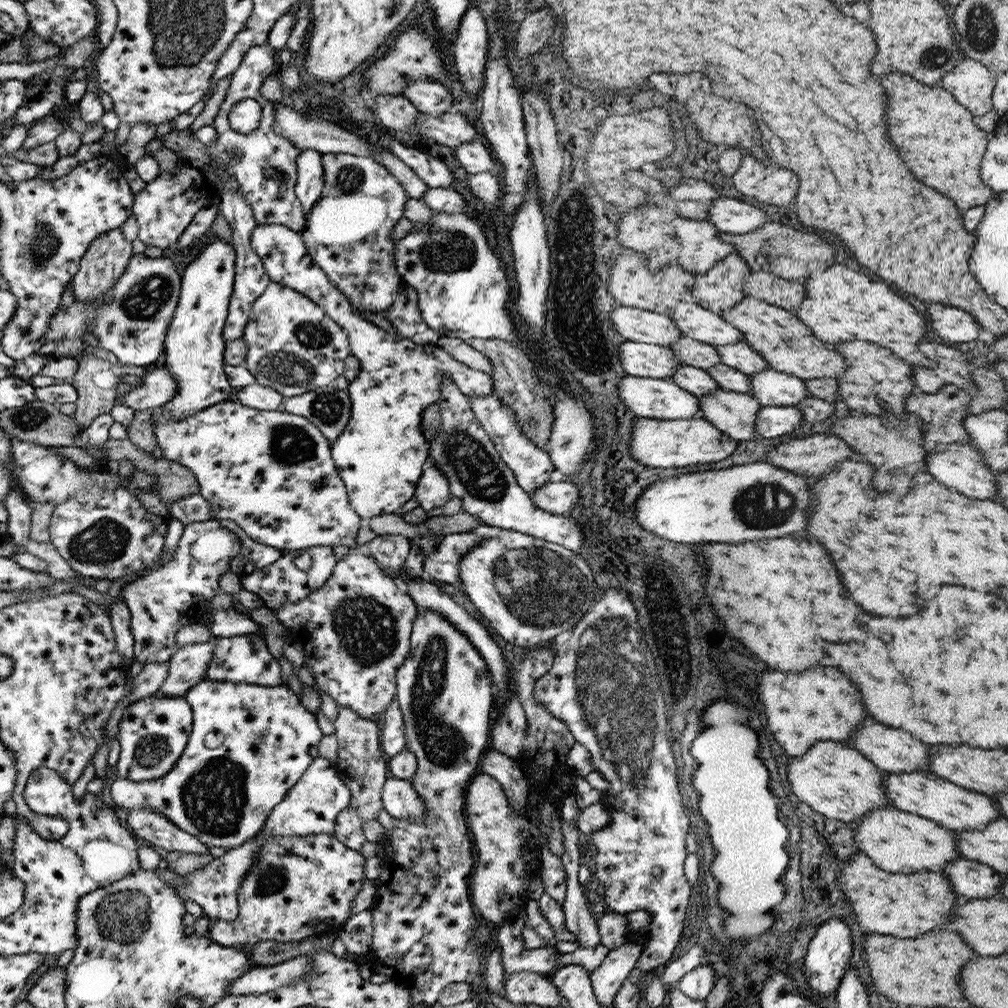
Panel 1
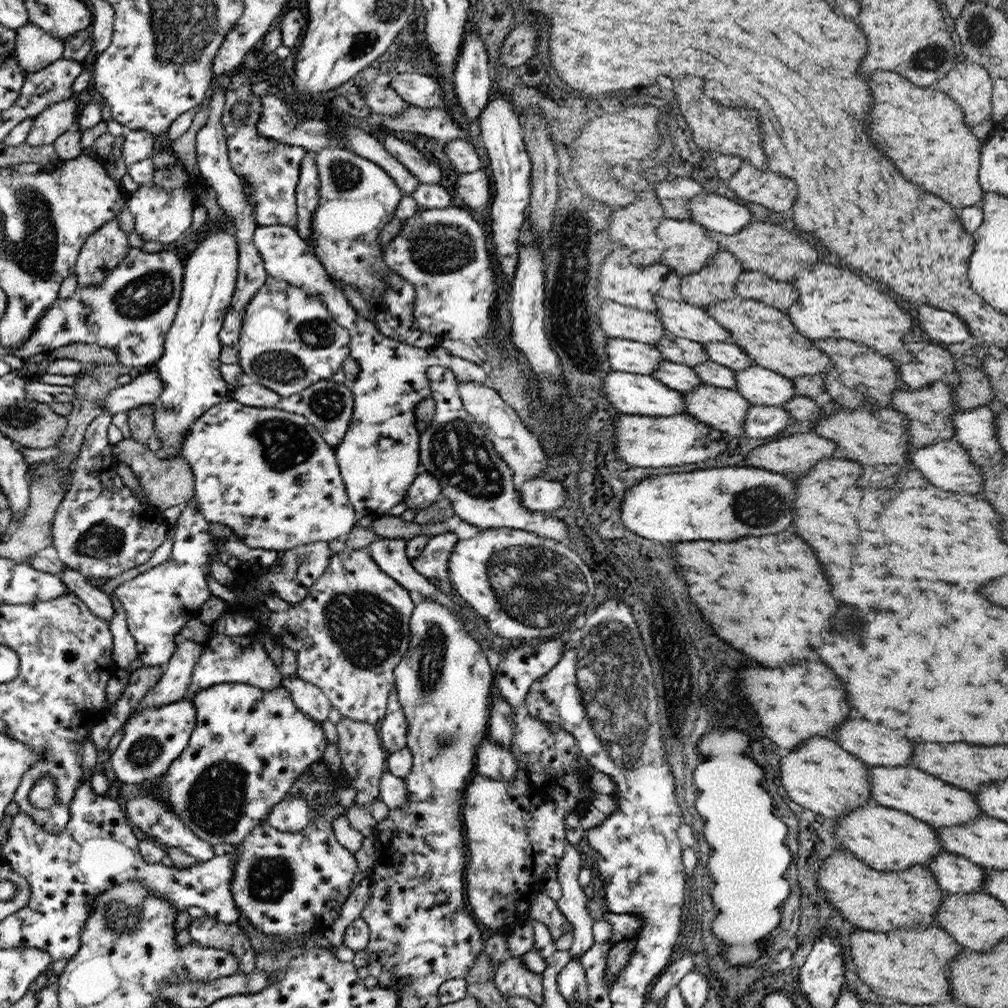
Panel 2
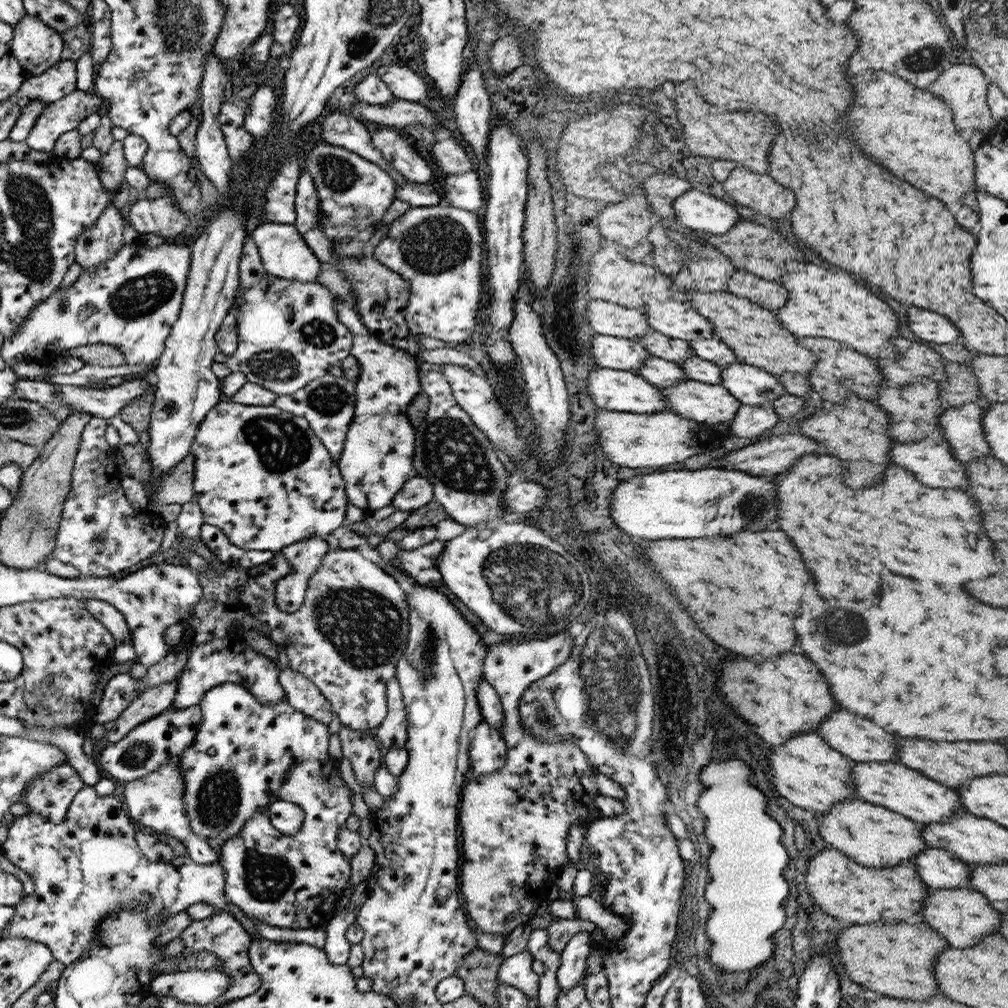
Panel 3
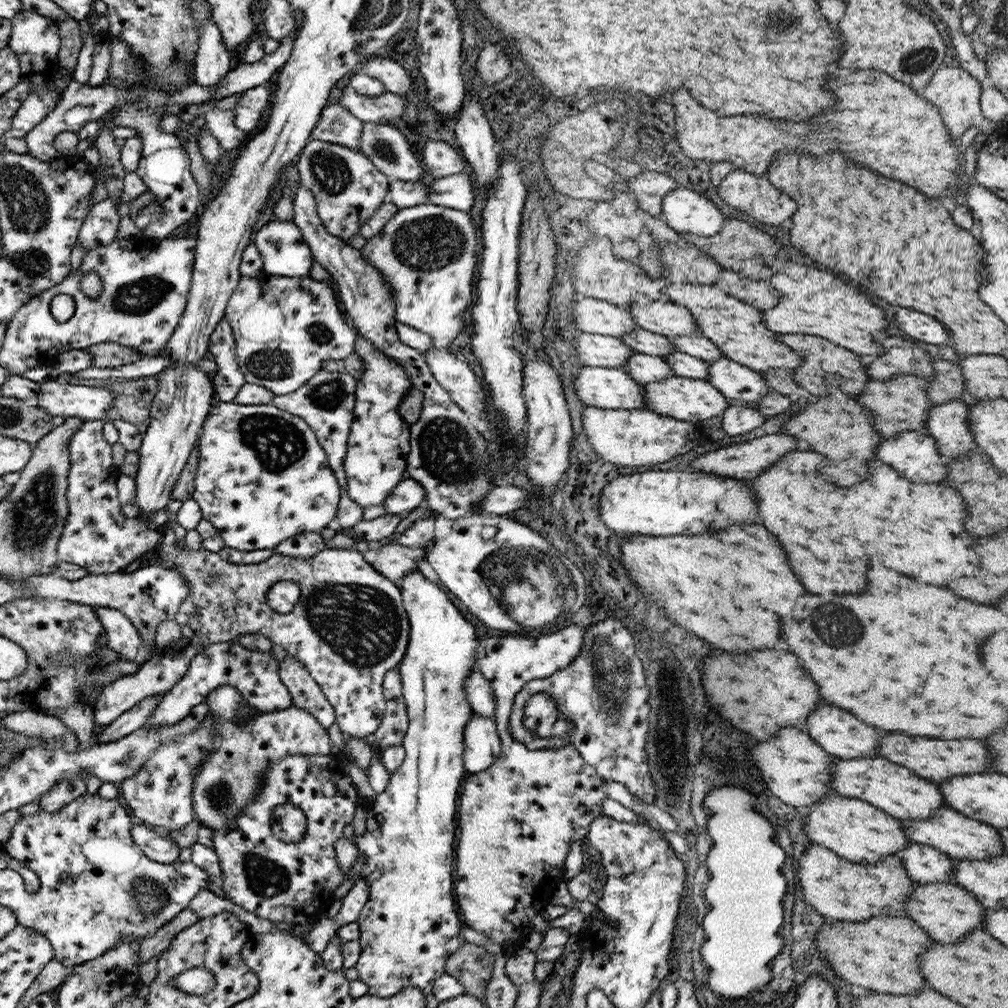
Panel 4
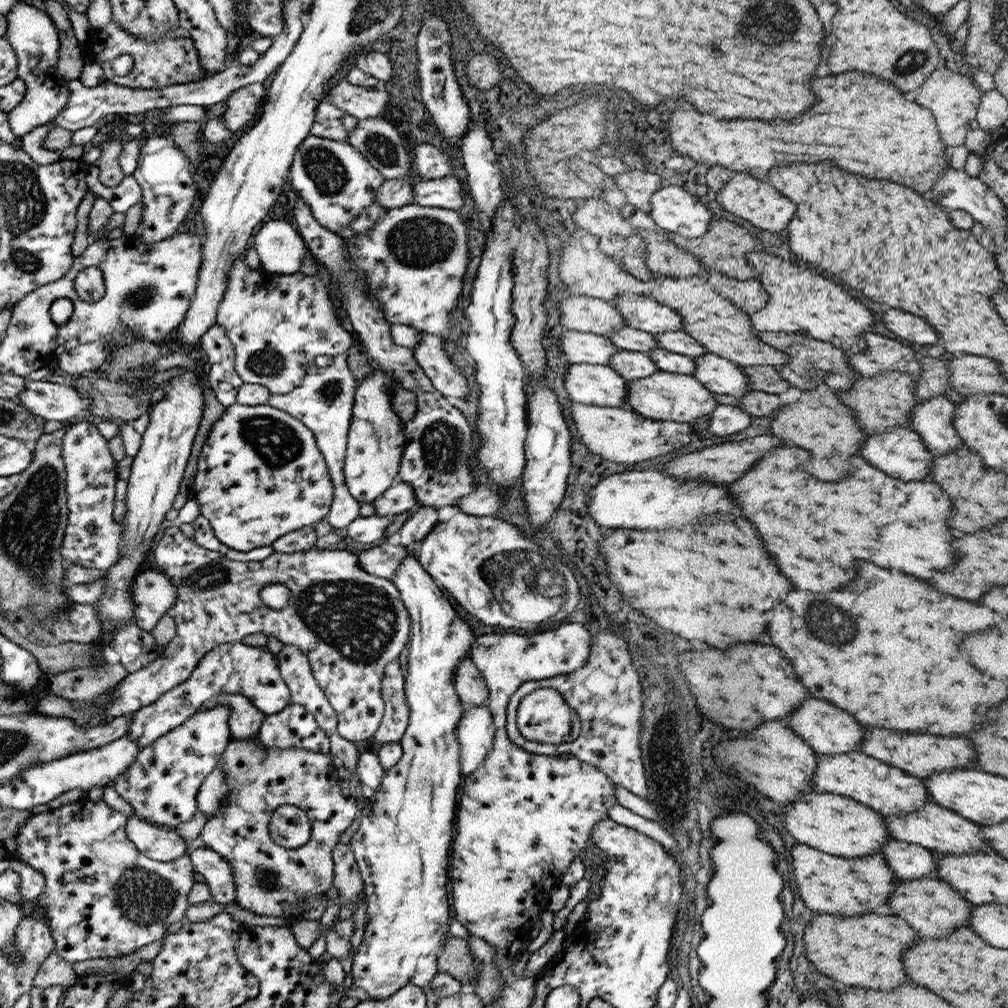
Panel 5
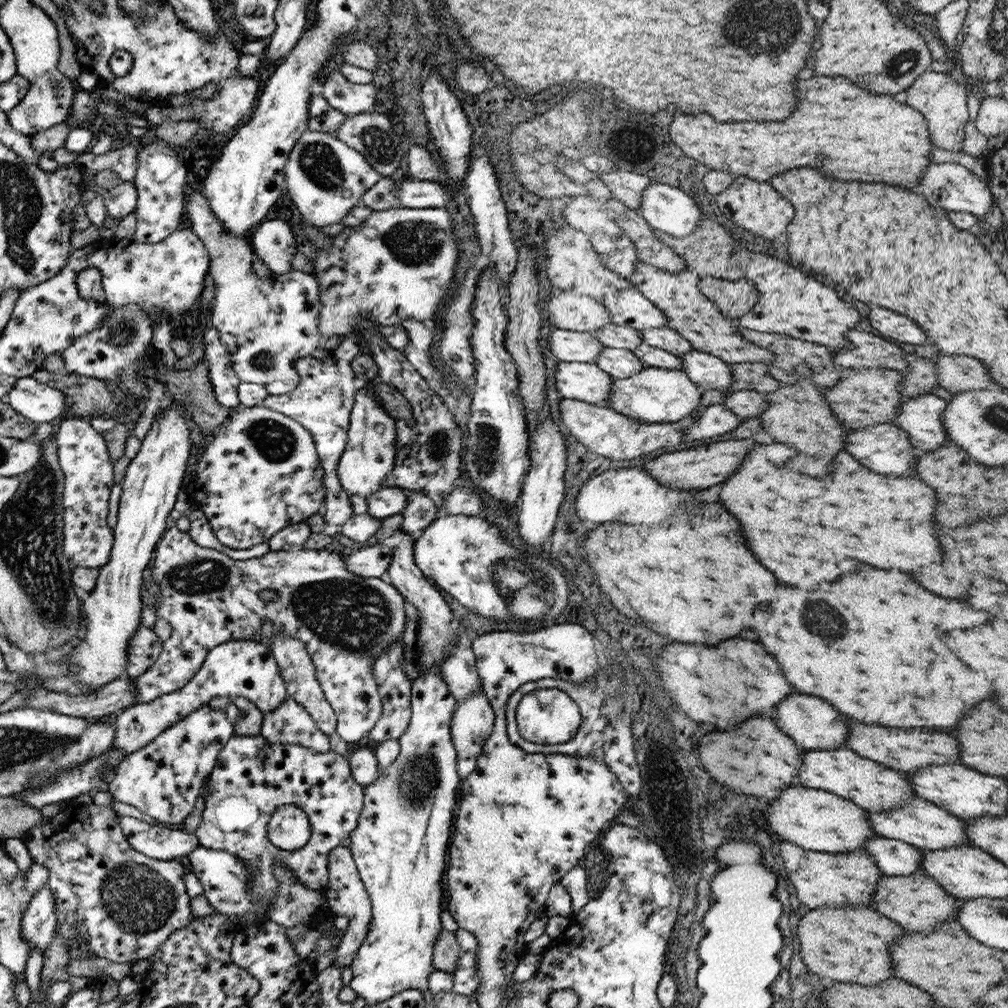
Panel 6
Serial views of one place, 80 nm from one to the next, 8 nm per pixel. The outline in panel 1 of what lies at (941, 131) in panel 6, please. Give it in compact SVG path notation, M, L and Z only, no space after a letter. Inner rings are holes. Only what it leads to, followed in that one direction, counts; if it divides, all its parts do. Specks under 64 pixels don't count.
M964 58L943 76L940 86L952 94L976 119L993 109L996 77L984 63Z

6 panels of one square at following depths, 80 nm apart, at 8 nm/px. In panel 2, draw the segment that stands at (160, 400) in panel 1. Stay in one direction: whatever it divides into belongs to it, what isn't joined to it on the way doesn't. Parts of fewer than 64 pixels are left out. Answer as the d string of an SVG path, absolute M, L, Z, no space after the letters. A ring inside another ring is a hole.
M156 369L142 371L130 383L119 385L103 400L106 414L128 411L143 404L153 405L165 389L164 379Z

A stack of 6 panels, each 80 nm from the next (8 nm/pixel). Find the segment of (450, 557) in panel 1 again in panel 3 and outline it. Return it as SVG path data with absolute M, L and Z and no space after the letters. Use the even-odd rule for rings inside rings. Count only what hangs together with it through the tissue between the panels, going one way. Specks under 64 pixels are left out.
M434 539L416 550L401 549L395 565L401 570L401 573L406 573L410 578L416 577L422 570L438 568L437 556L442 554L446 543L446 540Z

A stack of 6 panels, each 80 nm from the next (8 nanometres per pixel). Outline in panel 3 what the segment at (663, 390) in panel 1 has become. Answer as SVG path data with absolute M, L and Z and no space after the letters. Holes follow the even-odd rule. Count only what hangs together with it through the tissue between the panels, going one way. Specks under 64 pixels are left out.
M595 368L588 375L587 389L592 398L601 409L616 412L632 412L636 414L660 412L667 410L667 400L660 387L648 382L642 375L633 371Z

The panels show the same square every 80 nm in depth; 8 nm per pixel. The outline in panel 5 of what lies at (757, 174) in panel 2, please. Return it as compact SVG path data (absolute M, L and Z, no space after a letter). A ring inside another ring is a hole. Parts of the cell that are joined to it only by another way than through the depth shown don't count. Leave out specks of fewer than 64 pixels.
M733 173L732 178L718 191L718 202L724 210L770 233L785 233L796 213L796 206L780 194L770 182L757 179L748 173Z

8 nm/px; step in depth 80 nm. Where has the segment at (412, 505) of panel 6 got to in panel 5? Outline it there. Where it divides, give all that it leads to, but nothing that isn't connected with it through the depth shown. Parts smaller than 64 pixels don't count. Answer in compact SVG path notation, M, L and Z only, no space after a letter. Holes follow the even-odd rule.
M417 503L417 507L412 509L415 513L404 523L399 530L401 545L407 547L412 542L424 540L430 530L432 530L438 521L438 511L434 506L426 506Z

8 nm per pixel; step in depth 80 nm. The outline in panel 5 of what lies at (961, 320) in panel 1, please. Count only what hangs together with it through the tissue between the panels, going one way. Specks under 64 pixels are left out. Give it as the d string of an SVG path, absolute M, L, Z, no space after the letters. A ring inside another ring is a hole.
M888 310L882 322L890 332L915 344L931 347L939 342L934 327L927 322L922 322L920 316L914 316L902 310Z

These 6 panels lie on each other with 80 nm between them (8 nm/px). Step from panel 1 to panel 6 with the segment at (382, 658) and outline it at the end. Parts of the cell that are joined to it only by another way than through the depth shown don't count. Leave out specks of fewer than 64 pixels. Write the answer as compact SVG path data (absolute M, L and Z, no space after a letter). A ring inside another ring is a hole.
M173 524L168 529L168 532L164 533L164 540L159 542L158 547L159 549L155 550L155 561L149 569L149 577L152 577L161 588L161 596L153 598L153 607L155 608L157 618L164 618L164 620L167 620L173 626L173 629L170 638L163 642L163 651L160 653L158 660L155 660L154 664L151 664L151 667L146 672L143 672L138 678L133 679L134 684L138 684L138 688L136 688L138 704L147 704L147 702L152 702L160 696L168 695L169 693L182 689L182 686L185 686L185 684L194 677L196 672L198 672L198 669L203 665L206 657L215 646L240 639L251 641L253 634L260 631L262 622L269 620L272 622L274 629L277 628L277 630L283 630L287 636L298 638L300 642L303 642L306 645L306 650L315 666L318 683L320 683L326 701L329 702L333 712L336 714L336 733L340 735L340 738L342 738L343 741L356 745L357 741L362 740L362 738L370 734L370 731L374 728L374 725L378 722L378 719L380 719L380 716L383 713L383 701L380 699L378 684L374 679L373 665L378 660L379 656L382 656L387 652L387 649L393 642L401 640L407 621L406 605L408 602L401 592L395 586L392 586L392 583L387 584L380 578L366 578L358 576L357 574L352 574L352 571L347 569L344 554L340 551L329 551L326 548L320 550L308 550L302 548L297 551L271 550L260 558L236 561L236 559L230 558L227 554L224 554L223 551L214 550L211 547L200 546L199 543L191 538L191 535L186 531L178 529L178 527ZM268 589L274 589L277 592L277 598L275 598L275 600L262 598L263 590Z

